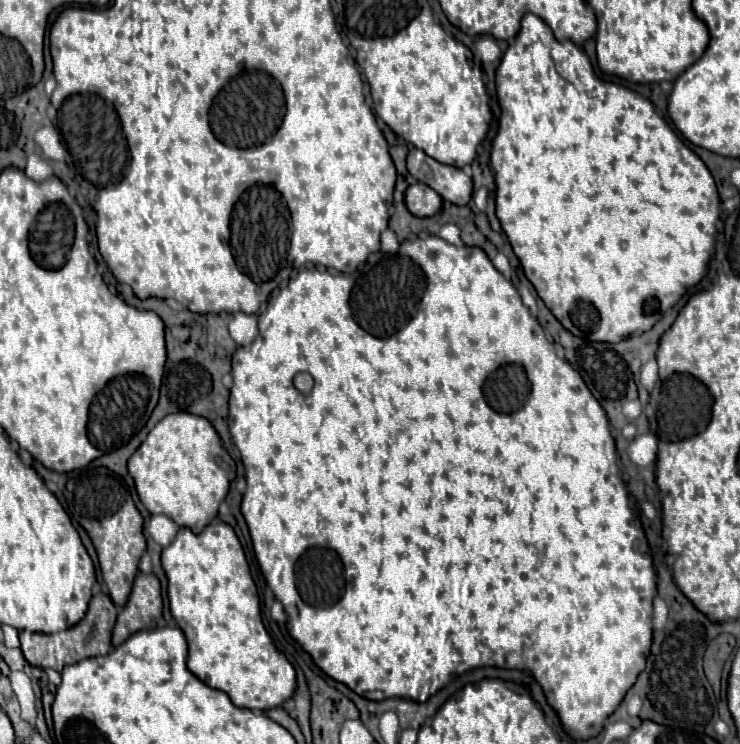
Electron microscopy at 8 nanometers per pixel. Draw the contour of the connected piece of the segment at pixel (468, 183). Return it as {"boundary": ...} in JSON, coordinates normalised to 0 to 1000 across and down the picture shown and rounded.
{"boundary":[[[555,199],[550,226],[566,245],[582,250],[604,272],[628,277],[639,263],[639,242],[623,226],[596,220],[566,199]]]}

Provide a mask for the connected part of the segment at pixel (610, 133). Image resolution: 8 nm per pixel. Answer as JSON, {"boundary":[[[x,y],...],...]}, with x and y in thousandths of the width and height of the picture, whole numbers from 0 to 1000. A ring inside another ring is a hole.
{"boundary":[[[712,16],[704,24],[704,43],[699,46],[699,54],[693,62],[685,65],[685,70],[677,78],[677,86],[672,91],[672,129],[677,140],[677,161],[664,202],[664,226],[669,228],[669,247],[672,247],[672,293],[677,296],[677,304],[691,323],[693,339],[701,344],[707,355],[709,371],[723,382],[726,395],[731,398],[736,411],[750,422],[750,427],[777,452],[804,457],[804,460],[836,460],[842,454],[861,452],[872,444],[880,444],[882,435],[893,430],[893,425],[907,411],[912,411],[934,384],[945,382],[955,366],[955,355],[961,347],[966,312],[969,312],[966,298],[972,293],[972,277],[974,277],[969,250],[958,226],[912,180],[912,175],[885,151],[885,142],[877,132],[866,129],[864,124],[855,124],[842,113],[809,105],[788,65],[782,65],[774,56],[764,56],[764,59],[755,56],[747,48],[745,38],[718,16]],[[745,99],[758,99],[758,102],[747,102],[747,108],[734,108],[734,113],[726,108],[736,102],[742,105]]]}

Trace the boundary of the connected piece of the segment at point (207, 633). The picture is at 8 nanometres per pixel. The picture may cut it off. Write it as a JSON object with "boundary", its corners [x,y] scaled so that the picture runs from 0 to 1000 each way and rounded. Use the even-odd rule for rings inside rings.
{"boundary":[[[300,700],[285,703],[274,718],[261,718],[255,710],[245,710],[239,723],[220,739],[218,758],[228,780],[226,801],[231,825],[250,849],[255,866],[253,898],[285,925],[301,927],[323,952],[366,954],[391,941],[401,925],[401,903],[385,879],[372,871],[369,858],[355,841],[347,788],[339,777],[336,758],[318,712]]]}

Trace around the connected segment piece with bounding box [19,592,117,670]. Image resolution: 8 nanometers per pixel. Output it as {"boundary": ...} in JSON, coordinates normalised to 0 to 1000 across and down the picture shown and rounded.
{"boundary":[[[136,796],[136,798],[123,804],[118,828],[107,839],[101,839],[85,849],[53,852],[53,849],[31,847],[26,855],[28,874],[31,874],[39,892],[55,895],[55,898],[77,898],[77,901],[82,901],[88,892],[104,890],[104,887],[118,884],[118,882],[142,882],[153,871],[150,868],[150,847],[153,847],[155,831],[158,831],[155,812],[150,809],[150,804],[142,796]]]}

